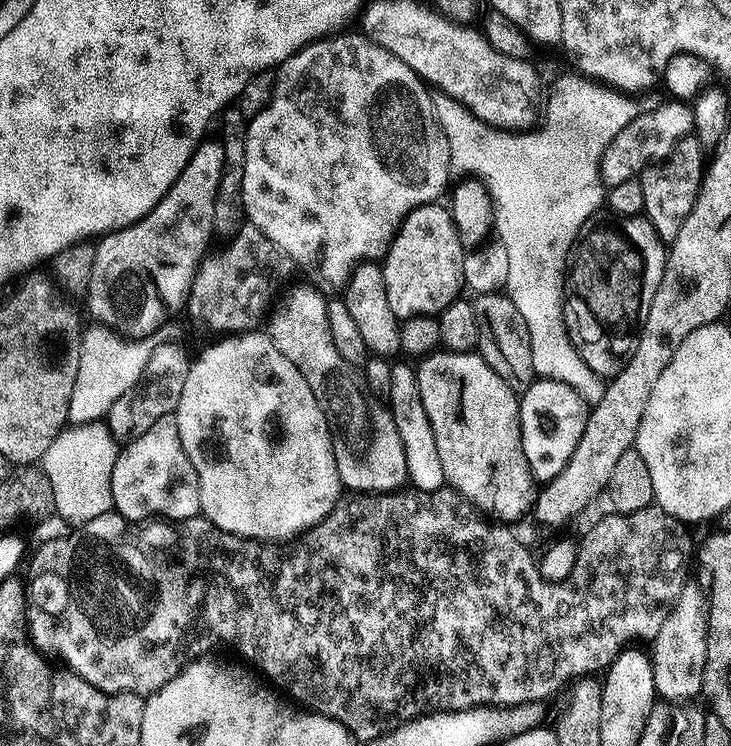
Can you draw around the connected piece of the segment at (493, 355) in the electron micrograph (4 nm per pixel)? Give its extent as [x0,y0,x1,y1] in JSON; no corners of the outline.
[475,291,537,390]

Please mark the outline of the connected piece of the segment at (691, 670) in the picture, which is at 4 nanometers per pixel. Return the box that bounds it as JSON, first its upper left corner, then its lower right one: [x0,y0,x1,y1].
[650,600,708,702]

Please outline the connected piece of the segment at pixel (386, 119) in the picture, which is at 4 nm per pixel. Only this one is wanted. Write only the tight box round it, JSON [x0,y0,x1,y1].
[241,34,452,290]

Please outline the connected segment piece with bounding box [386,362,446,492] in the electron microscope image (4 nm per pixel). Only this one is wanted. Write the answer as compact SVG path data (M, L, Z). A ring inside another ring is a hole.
M411 363L392 364L390 382L386 389L388 408L392 411L394 434L402 442L406 480L417 492L433 492L445 487L442 462L438 459L438 442L434 442L434 426L426 418L426 406L422 406L422 394L418 394L416 370Z

